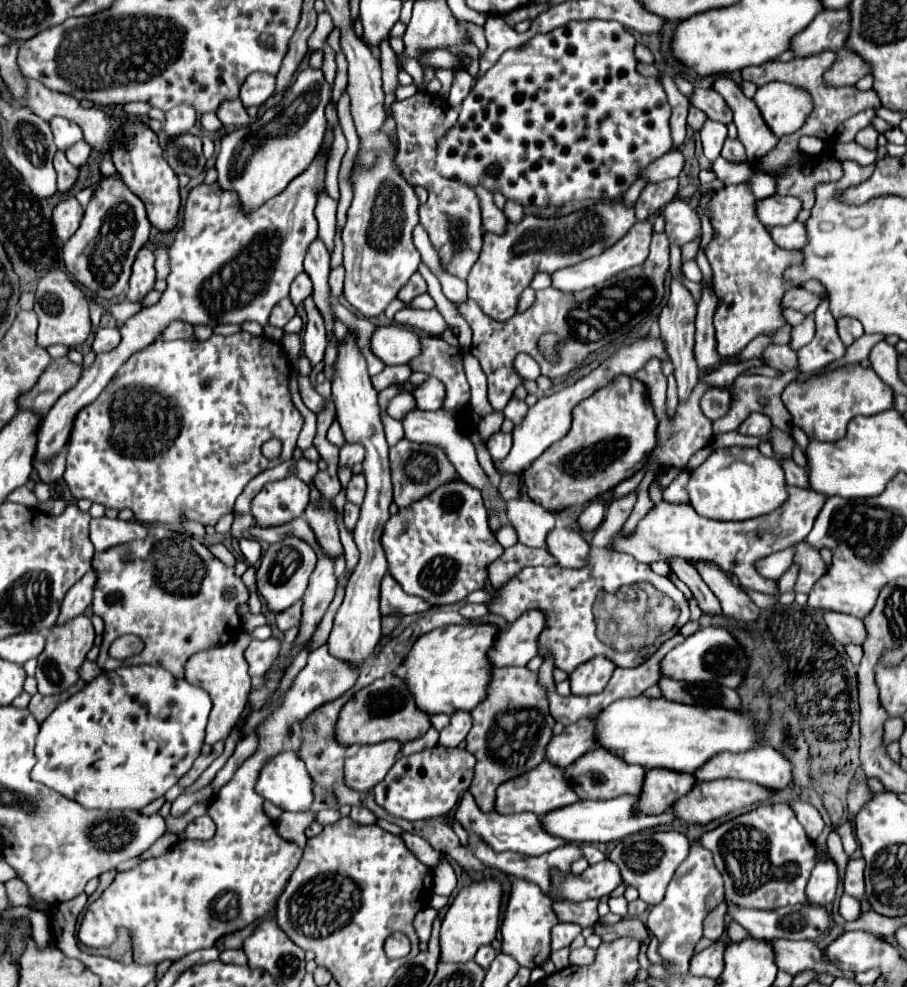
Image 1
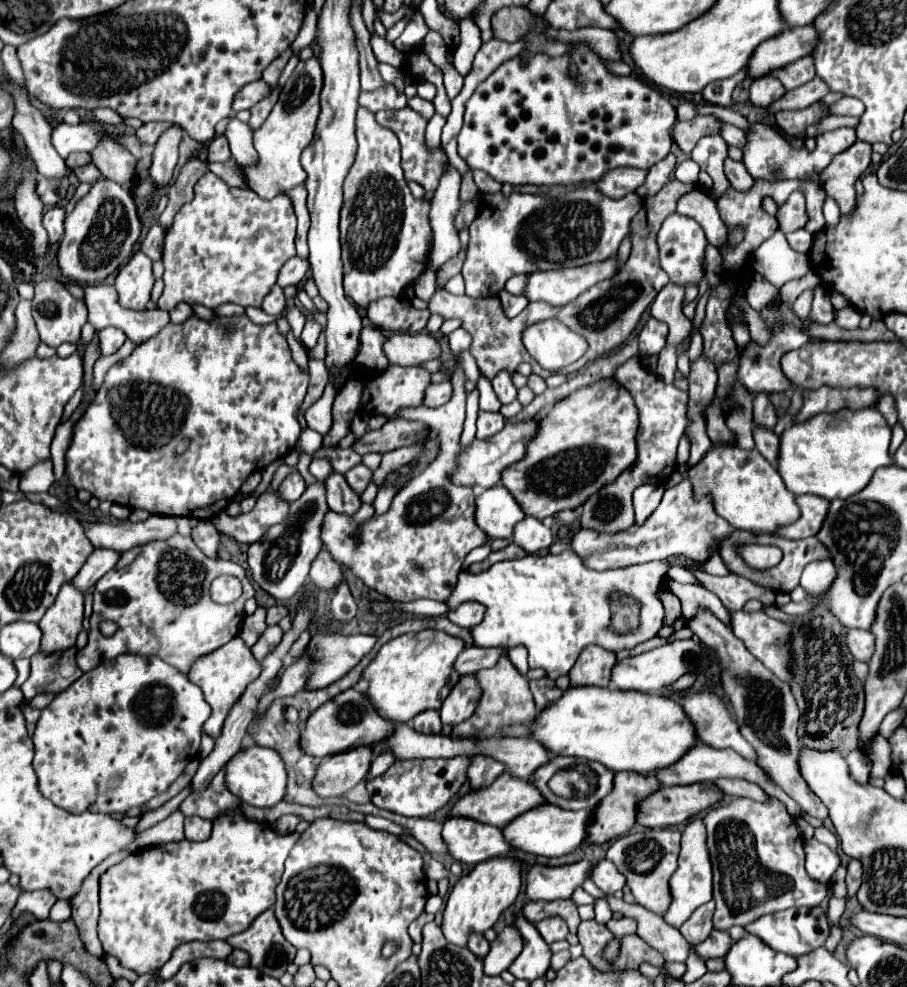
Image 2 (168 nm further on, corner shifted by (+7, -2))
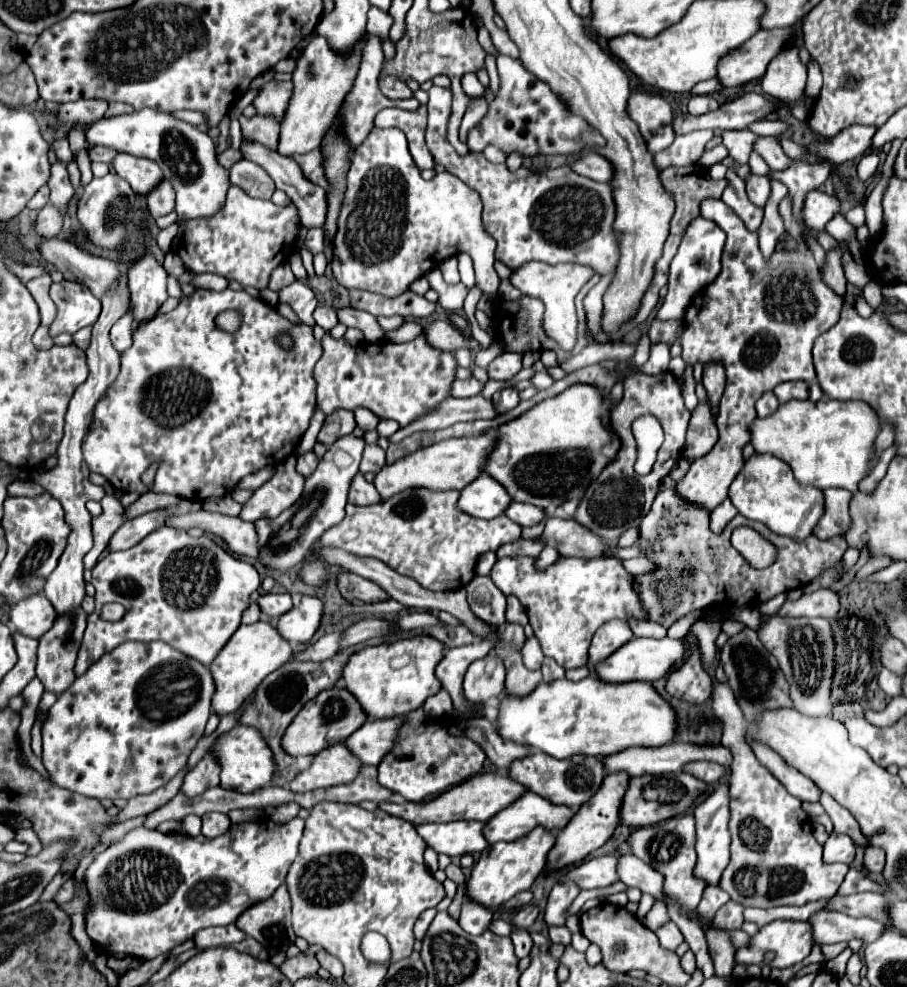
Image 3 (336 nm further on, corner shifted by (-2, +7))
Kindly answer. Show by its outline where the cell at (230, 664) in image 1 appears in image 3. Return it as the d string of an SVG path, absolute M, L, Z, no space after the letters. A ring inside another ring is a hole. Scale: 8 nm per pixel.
M260 619L252 625L240 625L238 631L226 643L226 647L220 651L220 657L214 659L214 663L210 665L210 671L216 681L212 711L218 715L228 715L238 711L238 707L250 697L254 687L258 687L258 683L266 675L270 675L270 671L276 671L292 655L294 655L292 645L278 633L274 623Z

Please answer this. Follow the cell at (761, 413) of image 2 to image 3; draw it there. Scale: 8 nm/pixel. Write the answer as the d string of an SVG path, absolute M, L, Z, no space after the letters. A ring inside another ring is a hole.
M786 381L774 387L774 393L778 395L780 403L786 403L790 399L808 399L808 383L806 381Z

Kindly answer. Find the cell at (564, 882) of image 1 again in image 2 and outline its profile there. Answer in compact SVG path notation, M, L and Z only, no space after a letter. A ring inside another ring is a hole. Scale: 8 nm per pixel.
M601 860L593 868L593 882L605 894L613 894L625 886L625 878L621 876L621 872L617 872L617 868L609 860Z

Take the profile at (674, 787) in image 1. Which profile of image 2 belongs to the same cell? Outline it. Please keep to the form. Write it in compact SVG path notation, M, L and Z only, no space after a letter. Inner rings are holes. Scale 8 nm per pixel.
M617 772L617 776L615 776L615 786L613 786L613 792L595 808L595 812L593 812L593 828L589 828L589 836L593 836L593 840L589 840L589 842L595 842L595 844L603 844L603 842L607 842L607 840L613 840L613 838L619 838L619 836L623 836L625 832L629 832L633 826L635 826L635 822L637 822L637 812L639 812L639 806L637 804L641 804L651 792L657 792L661 788L661 782L657 780L657 776L653 776L653 774L637 774L637 772Z

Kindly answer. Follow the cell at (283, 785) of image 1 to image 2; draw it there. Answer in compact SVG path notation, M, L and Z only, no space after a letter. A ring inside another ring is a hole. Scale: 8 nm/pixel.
M251 746L241 752L237 752L227 762L227 788L245 804L257 806L257 808L271 808L285 800L287 794L287 768L277 750L263 748L263 746Z

